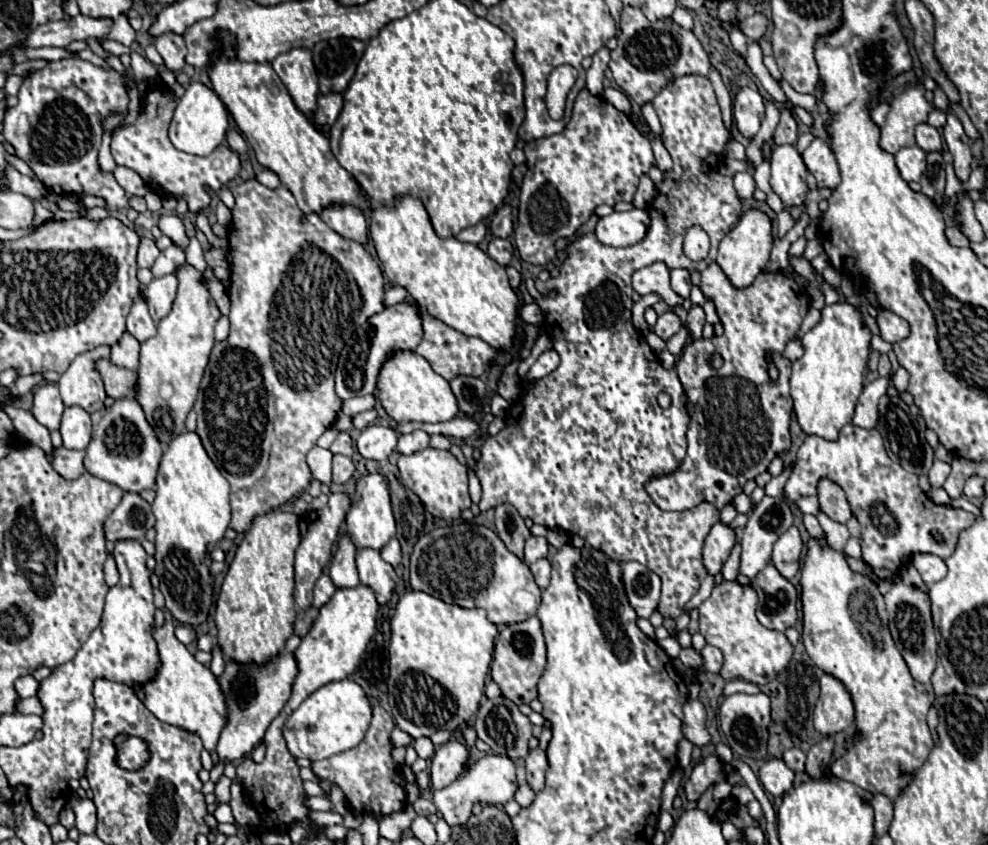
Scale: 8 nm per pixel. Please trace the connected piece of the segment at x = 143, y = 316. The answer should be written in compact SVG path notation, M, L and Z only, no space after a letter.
M138 297L132 305L132 311L128 315L128 333L134 335L140 343L156 335L156 323L152 321L148 313L148 305Z

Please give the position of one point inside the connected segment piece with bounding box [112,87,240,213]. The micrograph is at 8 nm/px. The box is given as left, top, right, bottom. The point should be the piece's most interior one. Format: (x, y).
(144, 146)

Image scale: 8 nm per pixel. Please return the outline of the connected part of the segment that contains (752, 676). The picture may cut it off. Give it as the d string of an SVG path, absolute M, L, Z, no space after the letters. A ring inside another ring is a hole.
M722 581L714 587L712 595L698 607L700 633L704 639L724 653L724 667L720 675L730 679L744 679L756 685L770 683L792 657L792 645L780 631L762 627L754 615L758 593L754 585L742 585L738 581Z

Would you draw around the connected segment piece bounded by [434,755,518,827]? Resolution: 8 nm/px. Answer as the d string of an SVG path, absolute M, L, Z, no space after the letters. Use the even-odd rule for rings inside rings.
M484 755L476 763L468 767L466 773L462 773L450 787L444 787L440 791L434 791L434 805L446 819L450 827L454 825L466 825L472 805L482 803L482 805L504 805L508 803L518 789L518 779L516 779L516 765L510 757L504 755Z

